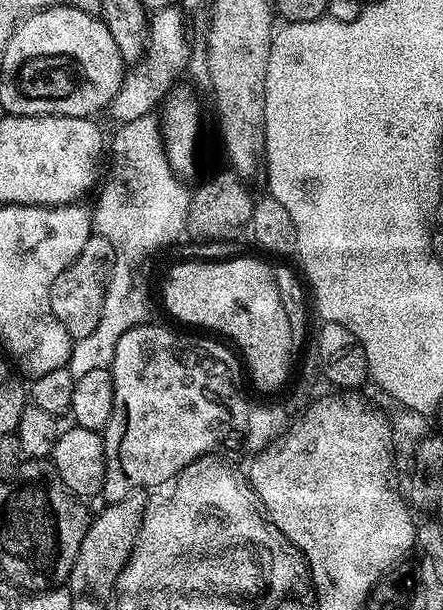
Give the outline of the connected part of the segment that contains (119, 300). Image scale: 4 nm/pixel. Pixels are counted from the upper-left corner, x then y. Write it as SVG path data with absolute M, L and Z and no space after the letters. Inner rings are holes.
M114 262L112 273L106 283L106 299L100 316L100 324L96 324L89 336L77 339L70 347L69 367L74 378L85 376L95 368L109 368L116 356L116 344L120 336L134 326L141 326L150 314L150 286L146 283L144 267L135 262Z

